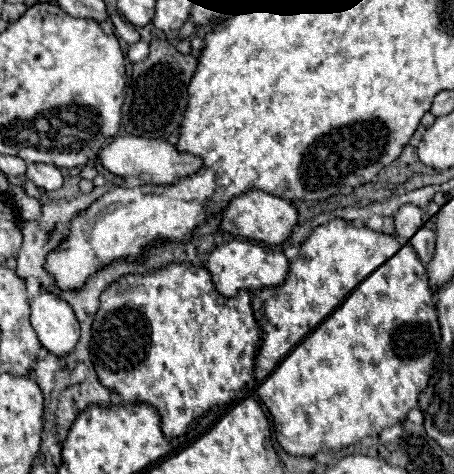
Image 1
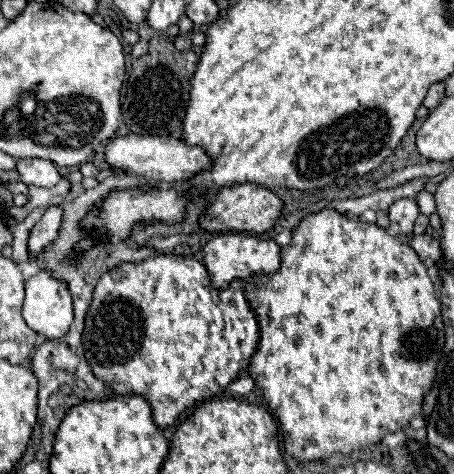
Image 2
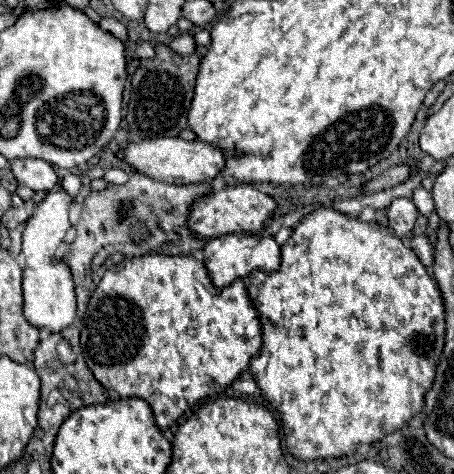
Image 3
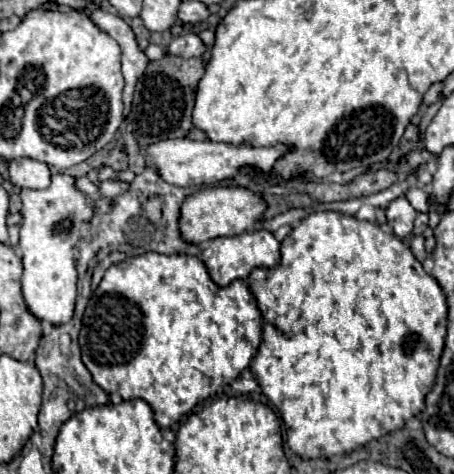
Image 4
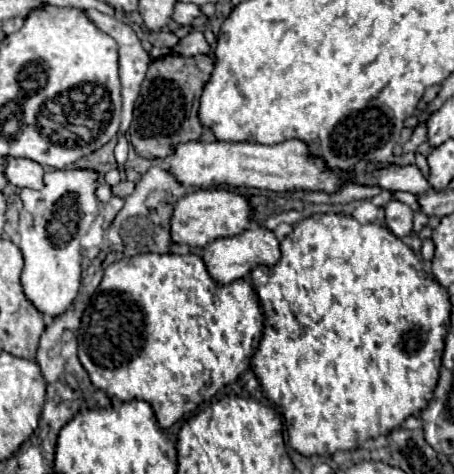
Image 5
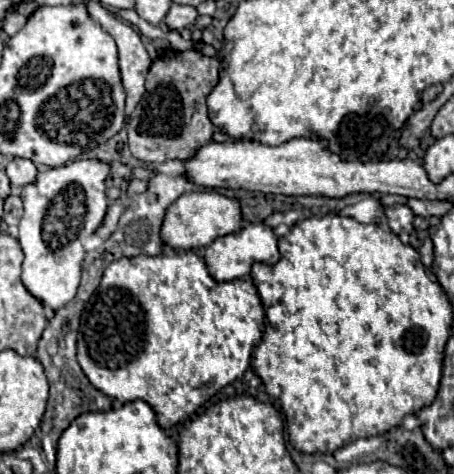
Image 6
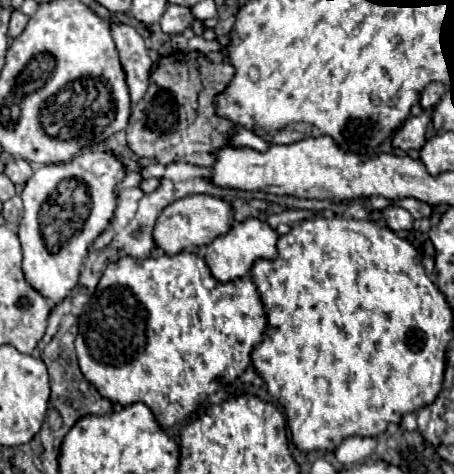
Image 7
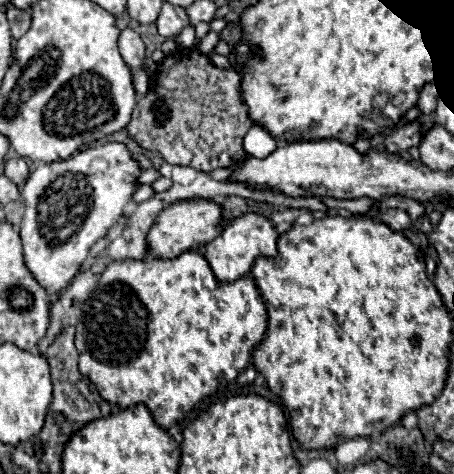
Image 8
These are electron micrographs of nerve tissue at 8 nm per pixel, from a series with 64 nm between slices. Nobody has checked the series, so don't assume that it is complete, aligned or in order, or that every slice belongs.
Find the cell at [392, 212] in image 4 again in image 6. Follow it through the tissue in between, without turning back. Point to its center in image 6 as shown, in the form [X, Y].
[400, 217]

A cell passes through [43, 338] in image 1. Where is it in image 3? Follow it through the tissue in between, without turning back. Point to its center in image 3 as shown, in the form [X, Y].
[49, 287]

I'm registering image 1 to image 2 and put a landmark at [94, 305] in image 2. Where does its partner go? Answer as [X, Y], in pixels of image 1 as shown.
[100, 312]

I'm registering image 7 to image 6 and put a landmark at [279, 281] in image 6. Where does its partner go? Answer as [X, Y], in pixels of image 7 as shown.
[279, 281]

